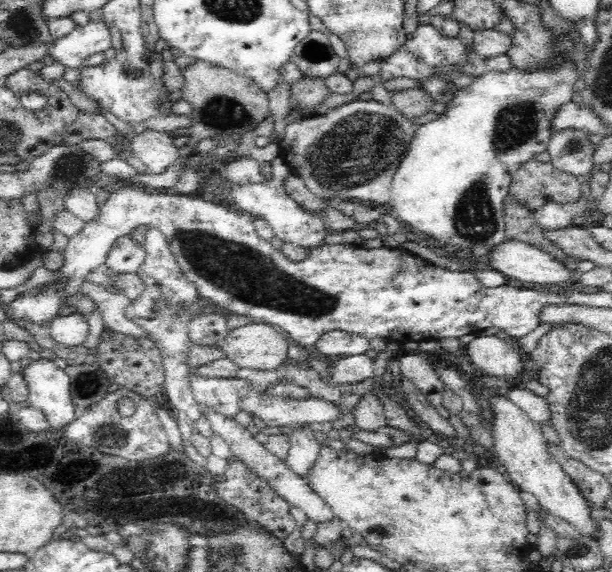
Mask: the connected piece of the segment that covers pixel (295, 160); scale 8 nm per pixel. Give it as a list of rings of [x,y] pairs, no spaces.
[[[355,100],[329,109],[325,115],[310,115],[290,122],[285,127],[281,142],[281,155],[287,166],[293,167],[309,191],[323,199],[351,199],[351,201],[375,201],[388,204],[392,192],[392,179],[400,161],[405,157],[409,143],[418,129],[395,108],[376,100]]]

